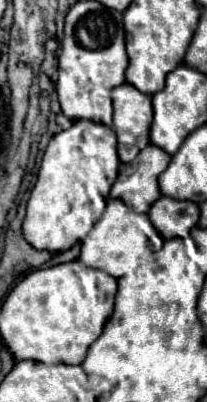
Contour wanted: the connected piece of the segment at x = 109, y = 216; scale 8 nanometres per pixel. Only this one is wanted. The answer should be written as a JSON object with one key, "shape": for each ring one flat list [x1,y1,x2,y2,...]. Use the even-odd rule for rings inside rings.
{"shape":[[107,200,107,208,101,216,101,220,93,226,93,230,87,234,87,238,81,244,81,254,79,260,89,266,89,268,97,268,103,270,115,278,121,278,123,274,127,274,129,270,135,270,139,264,141,254,149,252,147,248,149,238,157,238,159,240,159,248,161,248,161,236,157,234,157,230,151,226,147,214,133,212,129,210,123,202,117,200],[133,216,133,220,131,220],[135,222,135,224,133,224],[141,228,141,230,139,230]]}

